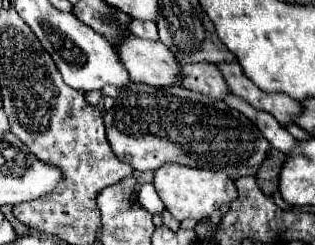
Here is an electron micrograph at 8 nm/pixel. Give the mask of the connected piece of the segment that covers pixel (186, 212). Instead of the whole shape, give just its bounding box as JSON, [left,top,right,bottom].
[154,164,238,220]

